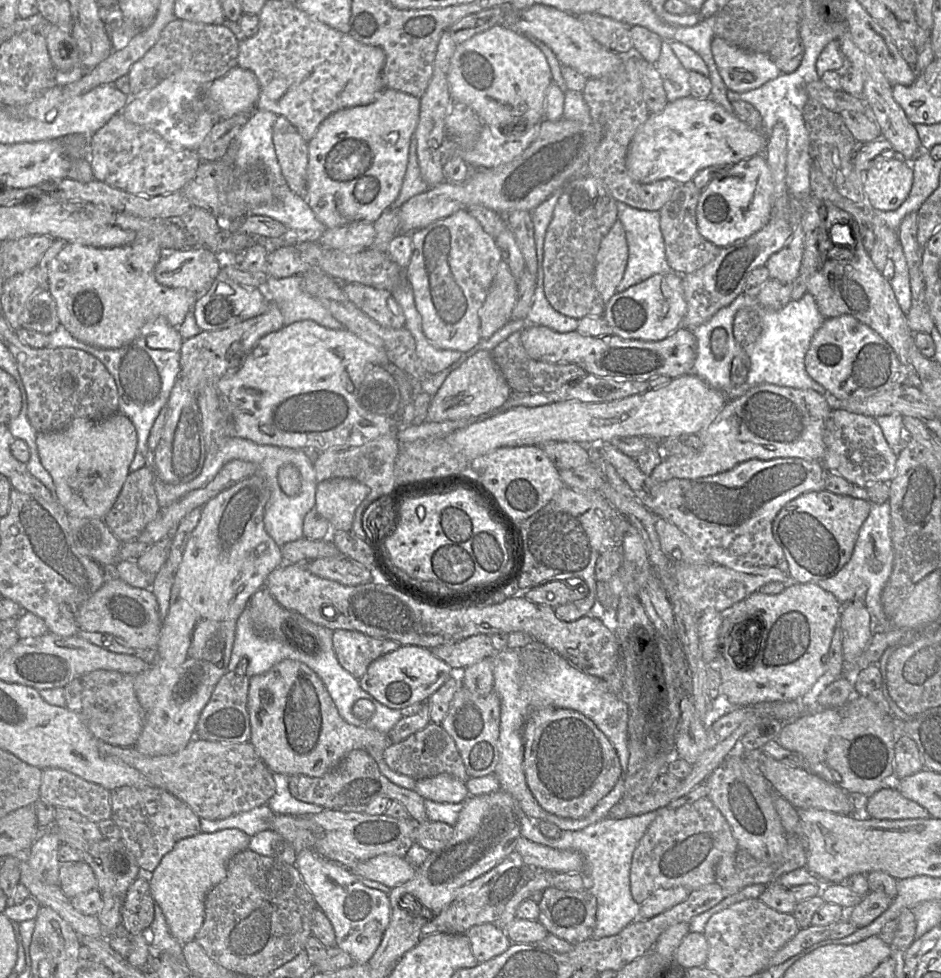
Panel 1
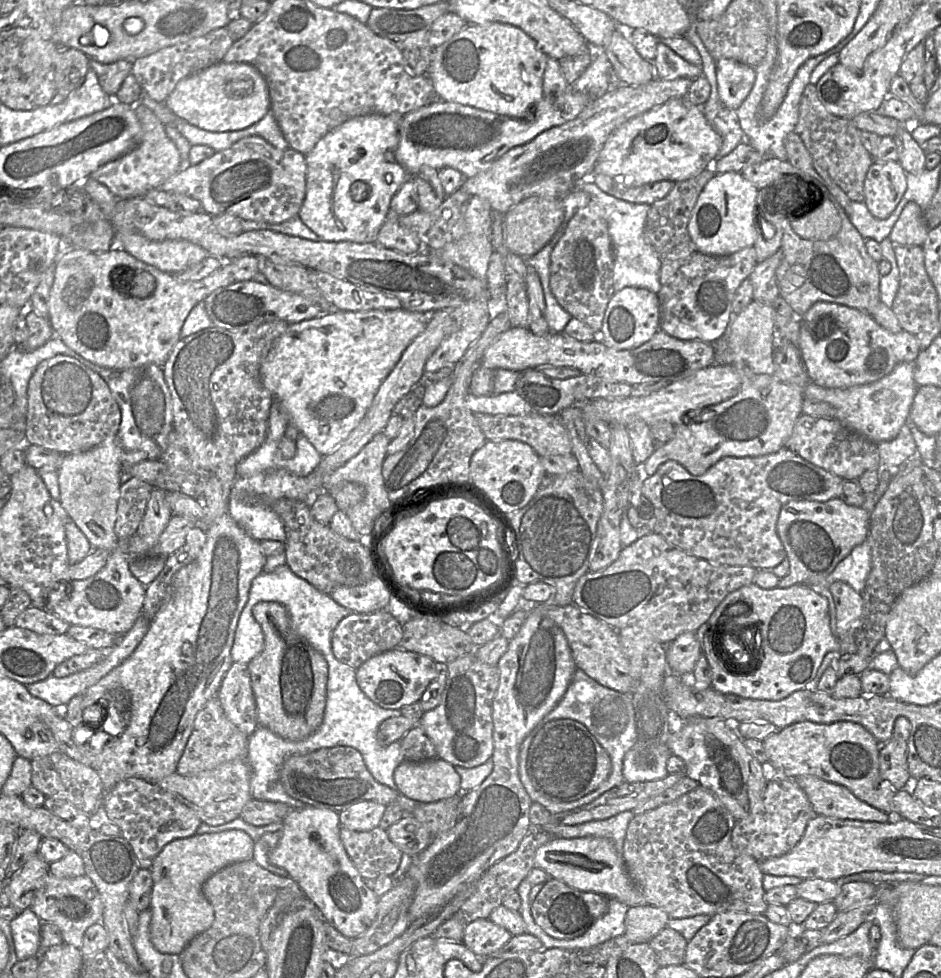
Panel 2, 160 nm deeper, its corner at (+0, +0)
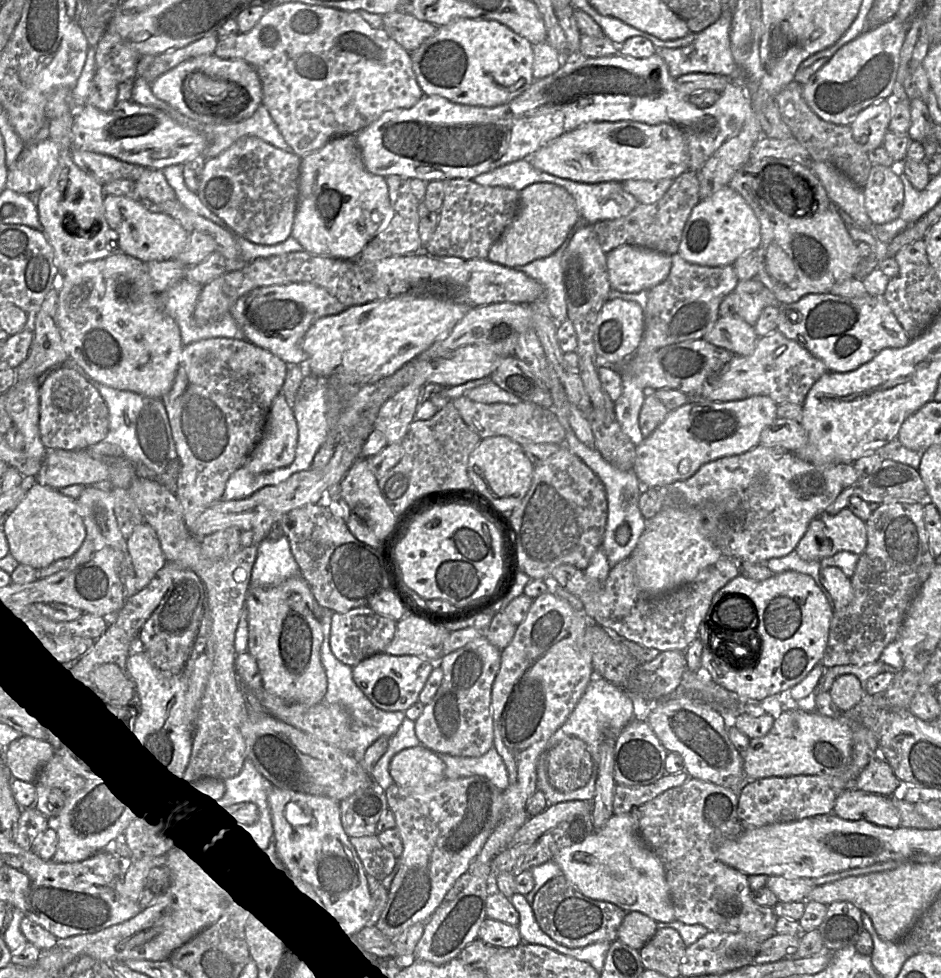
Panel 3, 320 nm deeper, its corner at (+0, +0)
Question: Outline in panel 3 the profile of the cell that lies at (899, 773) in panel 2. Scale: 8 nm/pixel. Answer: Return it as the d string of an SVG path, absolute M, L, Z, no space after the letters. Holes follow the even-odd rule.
M880 755L871 759L853 782L853 787L868 793L889 796L895 794L901 781L888 762Z

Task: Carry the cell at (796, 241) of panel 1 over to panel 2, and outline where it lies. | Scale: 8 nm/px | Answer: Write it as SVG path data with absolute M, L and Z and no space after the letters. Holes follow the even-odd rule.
M781 248L766 260L758 263L749 278L753 285L753 300L772 305L780 297L776 272L782 261Z

